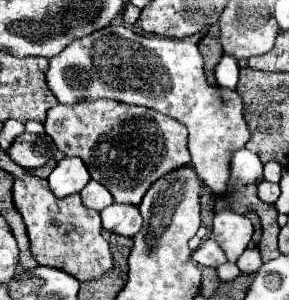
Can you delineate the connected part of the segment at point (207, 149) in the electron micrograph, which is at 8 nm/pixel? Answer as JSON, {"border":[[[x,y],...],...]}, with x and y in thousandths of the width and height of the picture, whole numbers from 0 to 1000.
{"border":[[[363,90],[308,123],[287,123],[273,137],[253,137],[232,150],[204,183],[170,197],[163,230],[163,290],[176,310],[204,330],[204,343],[266,343],[266,337],[329,337],[329,330],[398,330],[446,350],[495,350],[522,357],[550,377],[592,383],[612,403],[640,410],[654,430],[654,510],[661,543],[682,570],[682,583],[702,597],[702,610],[737,643],[772,643],[785,597],[792,597],[792,523],[813,497],[848,490],[869,443],[855,430],[855,410],[841,397],[841,343],[820,303],[785,303],[758,290],[730,290],[702,250],[702,190],[682,163],[682,150],[612,130],[564,130],[564,123],[502,123],[467,110],[446,90]]]}

